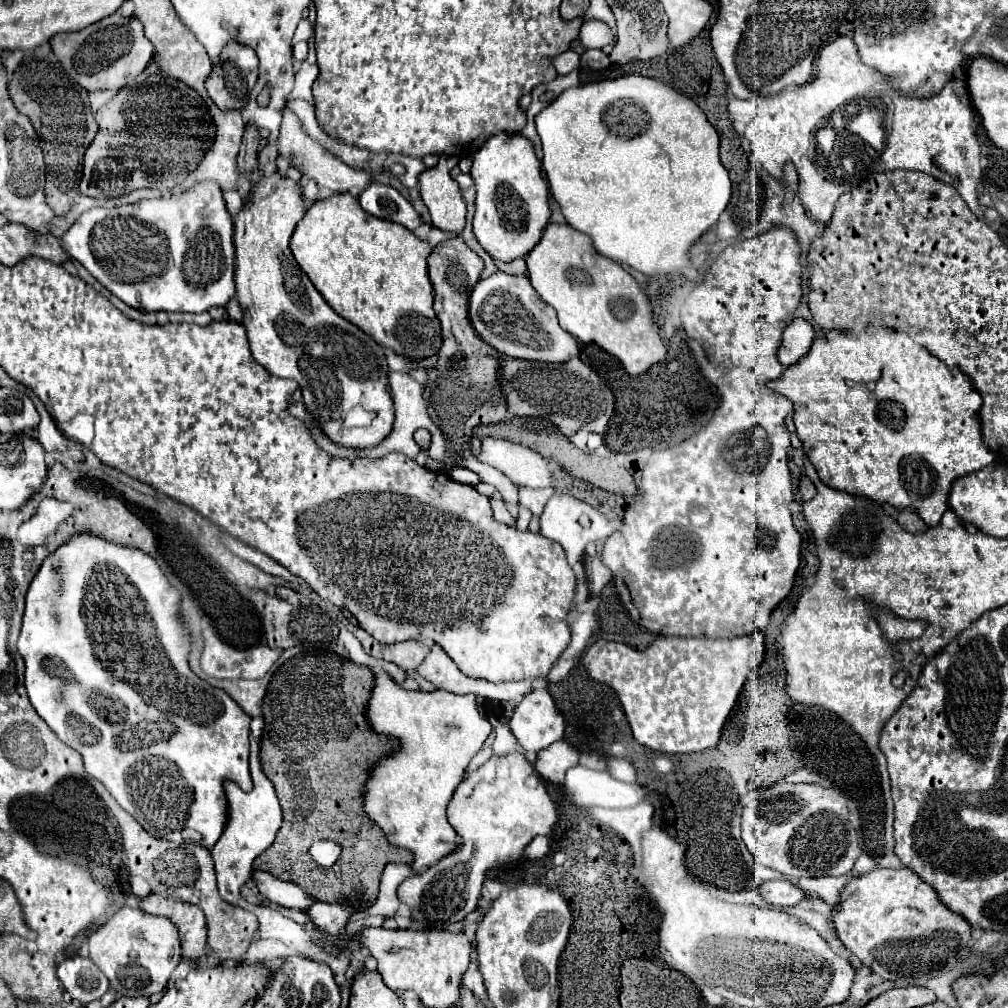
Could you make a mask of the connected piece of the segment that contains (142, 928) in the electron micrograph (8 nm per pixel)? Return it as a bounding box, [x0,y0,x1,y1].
[88,908,180,996]

